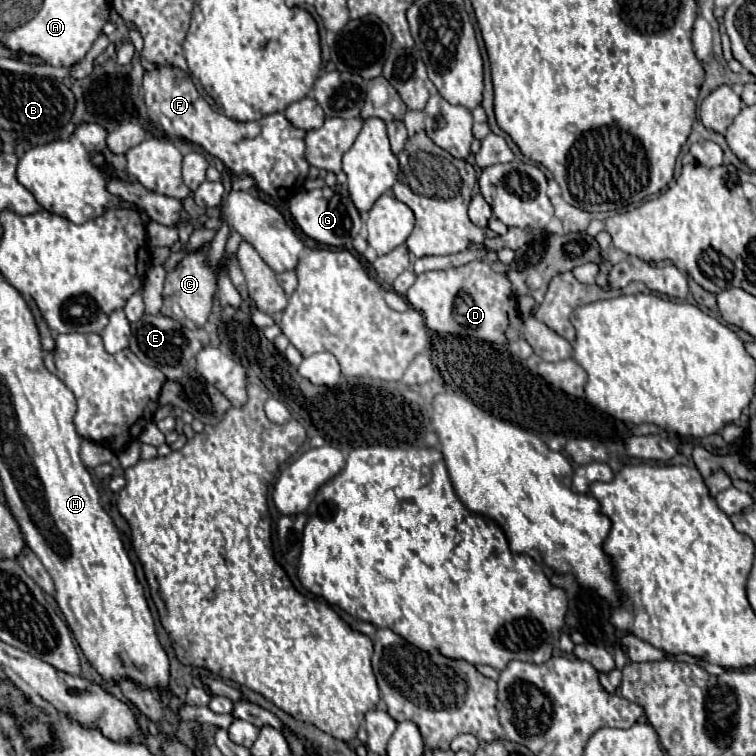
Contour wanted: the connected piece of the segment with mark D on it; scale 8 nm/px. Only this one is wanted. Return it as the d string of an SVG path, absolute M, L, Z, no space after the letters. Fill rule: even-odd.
M486 262L424 272L408 290L406 300L424 316L426 326L438 334L472 336L492 344L512 344L522 338L522 320L510 280L494 272Z

